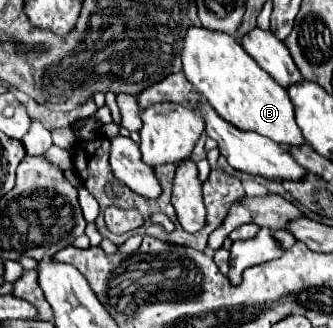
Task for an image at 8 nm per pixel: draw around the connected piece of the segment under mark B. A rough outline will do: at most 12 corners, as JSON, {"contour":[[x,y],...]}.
{"contour":[[189,28],[183,72],[223,120],[307,144],[287,92],[229,34]]}

